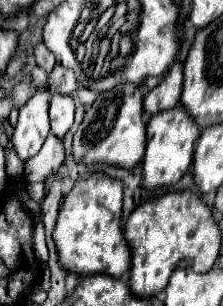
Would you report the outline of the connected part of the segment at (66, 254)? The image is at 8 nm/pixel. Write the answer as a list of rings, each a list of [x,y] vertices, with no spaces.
[[[104,172],[90,174],[88,180],[76,182],[66,194],[54,228],[54,242],[60,264],[80,276],[108,274],[120,278],[130,268],[130,244],[122,232],[122,192],[124,184]]]

